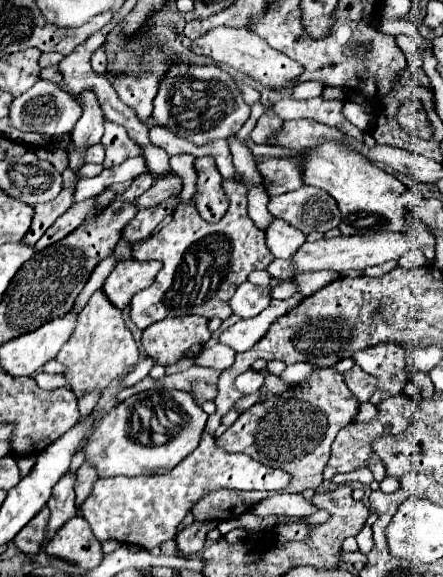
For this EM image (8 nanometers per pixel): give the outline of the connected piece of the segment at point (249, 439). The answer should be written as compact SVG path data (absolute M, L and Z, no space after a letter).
M314 369L304 381L282 397L268 397L244 411L232 427L218 437L218 447L230 453L246 453L262 465L282 469L290 473L290 485L286 493L300 493L308 487L316 489L322 485L322 471L330 457L330 445L336 433L348 425L356 411L358 401L348 391L342 373L328 369Z

